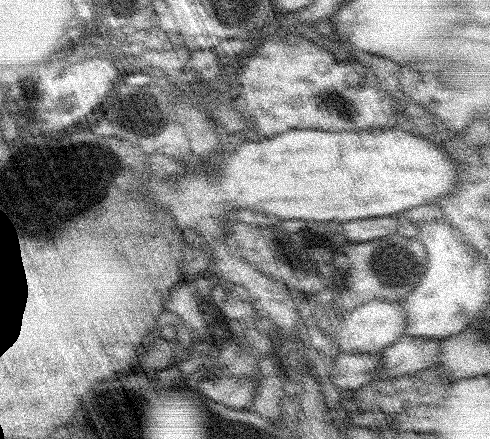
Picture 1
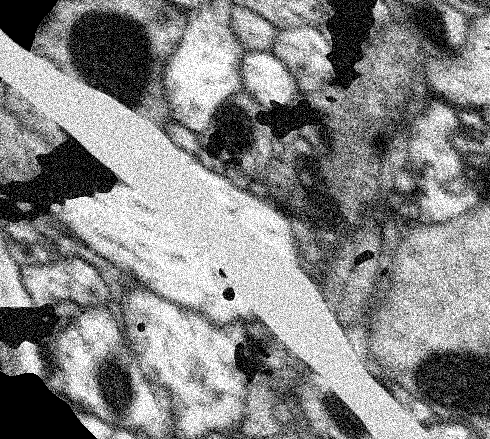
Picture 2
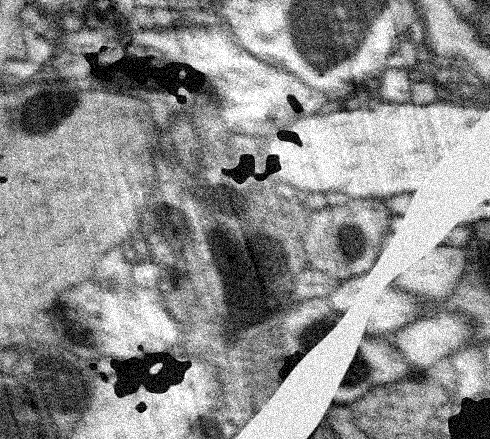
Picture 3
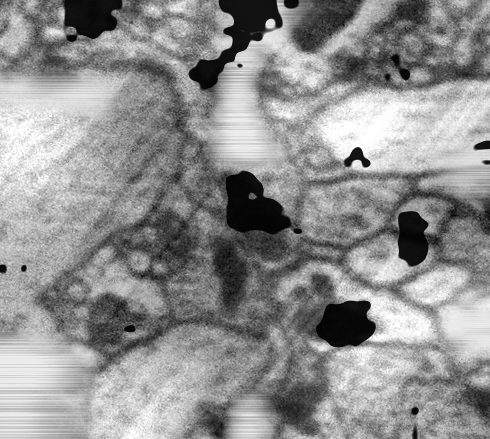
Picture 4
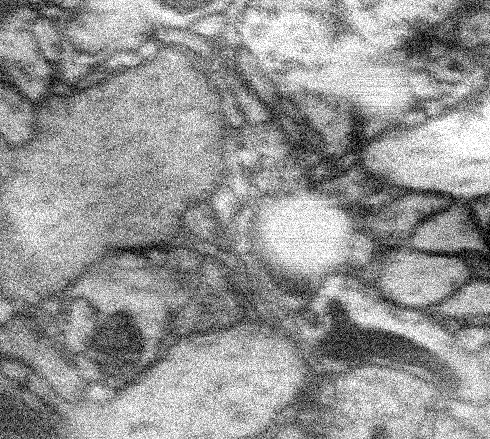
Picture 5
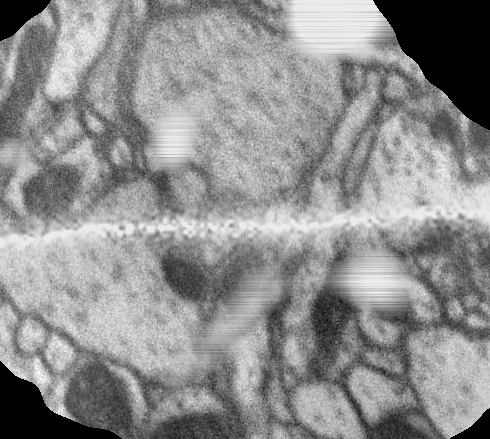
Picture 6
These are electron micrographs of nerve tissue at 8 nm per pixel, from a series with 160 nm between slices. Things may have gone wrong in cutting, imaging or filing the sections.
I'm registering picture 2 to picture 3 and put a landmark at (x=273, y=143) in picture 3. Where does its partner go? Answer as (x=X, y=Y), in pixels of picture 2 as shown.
(x=214, y=288)

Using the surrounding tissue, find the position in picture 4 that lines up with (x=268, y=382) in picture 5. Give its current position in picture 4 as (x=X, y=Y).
(x=257, y=356)

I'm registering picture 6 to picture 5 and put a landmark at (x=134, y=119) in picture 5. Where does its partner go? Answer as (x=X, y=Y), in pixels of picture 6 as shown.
(x=255, y=72)

